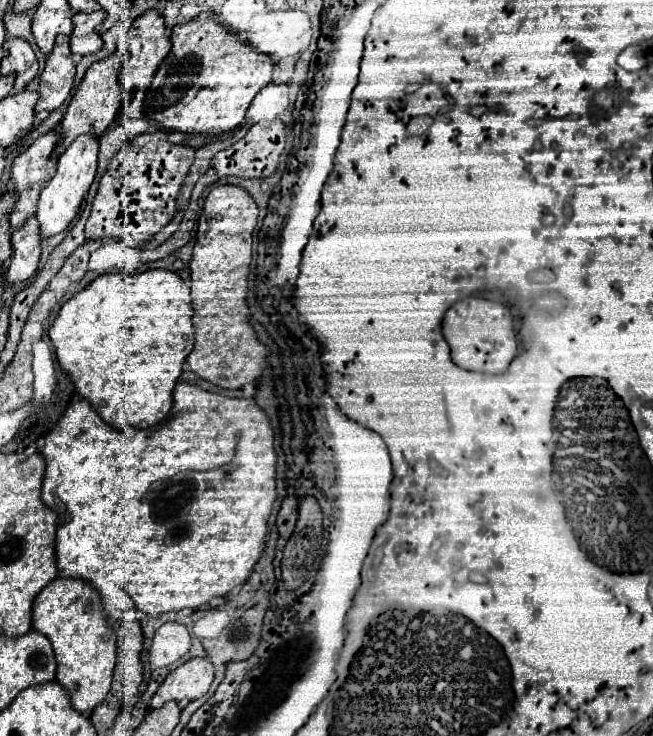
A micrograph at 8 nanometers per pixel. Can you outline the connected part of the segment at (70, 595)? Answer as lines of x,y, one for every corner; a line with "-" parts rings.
57,577
35,597
33,607
33,629
47,635
55,649
57,681
71,693
73,707
89,713
109,693
117,657
117,631
103,609
99,591
87,581

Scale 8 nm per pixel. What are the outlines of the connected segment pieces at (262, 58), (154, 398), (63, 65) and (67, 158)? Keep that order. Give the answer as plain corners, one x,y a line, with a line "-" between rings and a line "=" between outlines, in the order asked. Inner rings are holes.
209,13
203,21
195,17
175,25
171,51
153,75
145,95
145,117
157,119
159,127
173,131
227,133
241,125
253,97
273,81
273,65
271,55
259,53
239,39
239,33
223,25
217,13
=
147,269
143,273
105,273
99,275
91,285
87,285
83,291
79,291
75,297
71,297
57,313
57,319
53,323
53,327
49,329
49,337
53,341
57,359
61,363
61,367
71,375
75,389
81,393
81,397
89,399
95,407
95,411
101,415
101,419
105,419
109,425
113,425
115,429
129,429
129,427
153,427
157,425
161,419
165,419
165,415
171,411
173,405
173,389
177,385
177,379
183,373
183,365
187,355
193,351
193,339
195,339
195,327
193,327
193,301
191,301
191,289
189,283
183,281
175,271
169,269
=
59,35
55,39
55,47
47,57
41,83
39,83
39,101
35,111
53,111
57,109
73,91
75,81
75,65
71,61
69,37
=
77,137
77,141
71,143
71,147
59,157
55,177
47,183
47,187
41,191
39,205
37,205
37,221
41,235
45,239
65,231
69,223
77,217
81,201
85,199
85,193
89,191
95,171
97,171
97,137

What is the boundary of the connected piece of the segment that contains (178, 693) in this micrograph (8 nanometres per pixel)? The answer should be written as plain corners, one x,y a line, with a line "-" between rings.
205,657
189,659
167,675
167,679
153,695
151,707
153,709
163,707
171,699
175,701
199,699
209,691
211,683
213,683
213,663
209,663

